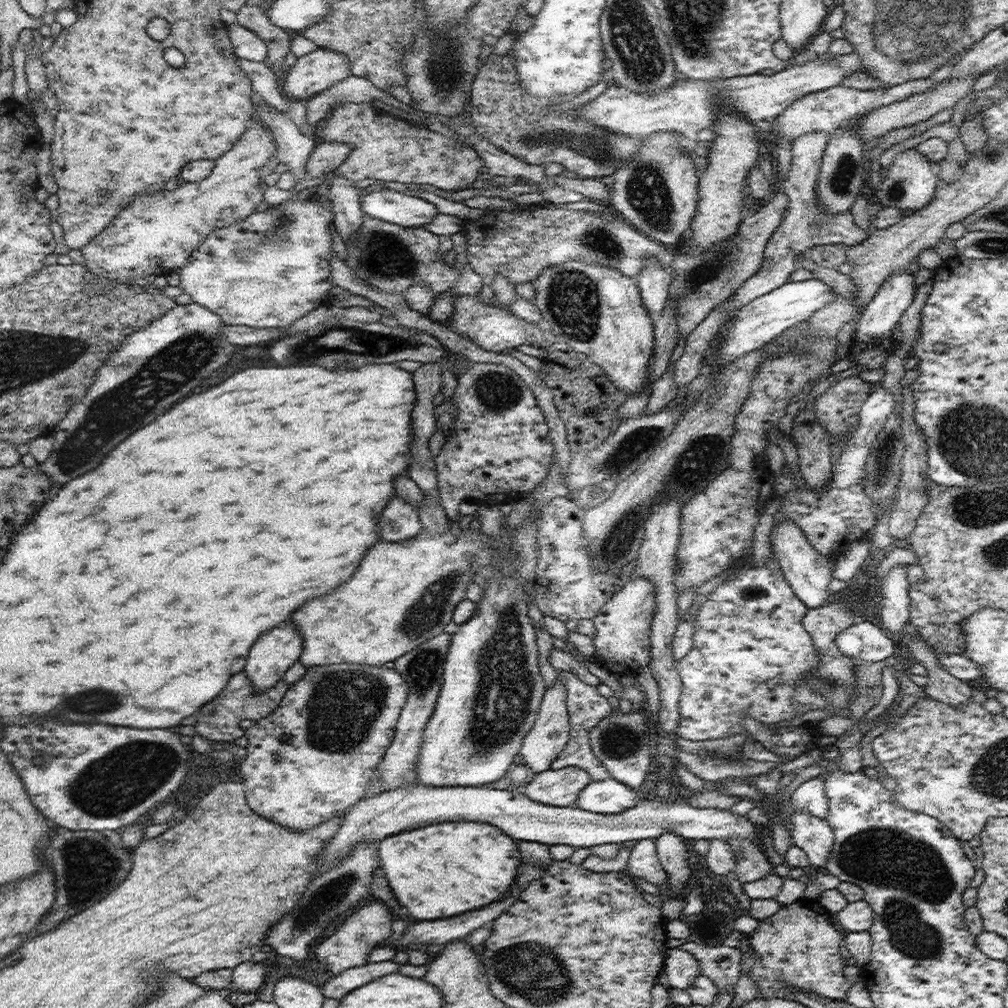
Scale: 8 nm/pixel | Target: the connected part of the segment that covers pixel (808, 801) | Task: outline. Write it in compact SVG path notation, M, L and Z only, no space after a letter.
M816 773L809 775L791 796L794 811L808 811L811 815L827 818L829 800L824 790L825 780L817 777Z

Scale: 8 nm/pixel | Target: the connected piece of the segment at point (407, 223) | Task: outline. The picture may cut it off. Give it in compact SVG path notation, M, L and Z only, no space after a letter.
M372 187L369 193L361 195L365 215L408 228L428 224L439 213L433 203L408 195L401 187L385 189Z

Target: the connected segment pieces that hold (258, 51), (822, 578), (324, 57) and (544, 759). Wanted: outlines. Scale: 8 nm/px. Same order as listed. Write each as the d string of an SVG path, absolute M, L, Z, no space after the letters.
M234 23L227 26L227 33L237 59L254 62L267 60L267 45L255 32Z
M784 520L780 526L776 526L771 548L773 548L773 554L778 560L784 578L792 587L794 595L806 608L819 609L830 602L833 595L828 591L828 584L833 579L834 572L830 556L824 556L812 547L806 540L804 532L794 522Z
M319 48L287 68L280 89L286 98L307 101L350 75L350 63L342 54L330 48Z
M561 676L557 681L546 689L543 696L538 718L528 732L523 746L520 747L519 755L524 758L525 765L530 767L535 774L551 769L551 764L559 757L562 749L566 747L569 740L570 723L567 711L565 682Z

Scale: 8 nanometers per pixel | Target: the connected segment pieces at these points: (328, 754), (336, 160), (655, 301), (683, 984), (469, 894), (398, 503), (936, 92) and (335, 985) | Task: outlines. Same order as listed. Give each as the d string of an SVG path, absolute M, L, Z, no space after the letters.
M343 662L342 664L328 664L322 666L310 666L306 669L304 676L294 684L290 684L286 694L282 697L278 708L274 709L271 716L267 716L260 721L245 724L245 736L248 739L247 755L240 764L240 776L244 780L246 788L246 800L258 816L266 816L268 820L274 820L286 828L292 830L310 830L327 820L330 820L337 812L353 807L361 801L368 793L368 788L374 772L382 762L386 749L395 738L395 728L402 708L406 704L408 696L408 685L404 682L402 675L396 669L388 670L384 665L372 666L370 664L352 664Z
M318 142L307 162L309 178L319 177L337 170L351 153L346 143Z
M652 257L644 270L636 276L640 294L648 312L662 311L668 300L672 274L666 272L659 260Z
M669 943L665 951L663 971L668 975L671 989L688 989L688 986L700 975L698 961L692 954L677 948L676 943Z
M482 822L432 824L430 828L418 828L414 834L398 834L398 838L386 837L386 840L381 840L378 846L382 870L390 880L394 896L418 920L448 918L500 900L512 888L518 874L516 870L522 863L518 854L518 844L510 836L506 836L500 828Z
M398 496L390 500L386 510L382 512L380 528L382 528L382 540L398 543L412 541L420 535L420 531L424 530L418 510Z
M967 76L966 78L948 78L948 81L944 80L937 83L937 86L924 92L917 92L912 96L906 96L898 102L891 102L886 106L881 106L876 110L872 110L866 115L866 118L860 120L858 124L858 134L863 143L870 142L874 138L887 135L889 132L908 127L926 120L929 120L935 114L942 112L947 108L953 108L954 105L964 98L968 93L972 92L972 85L976 78L980 76Z
M388 960L388 962L376 962L367 963L362 968L352 968L352 970L346 970L340 975L335 975L325 986L322 987L324 996L328 998L336 998L336 1000L342 1000L342 996L346 996L346 992L352 992L354 988L378 978L378 976L384 976L384 974L390 974L390 972L400 971L402 964Z

